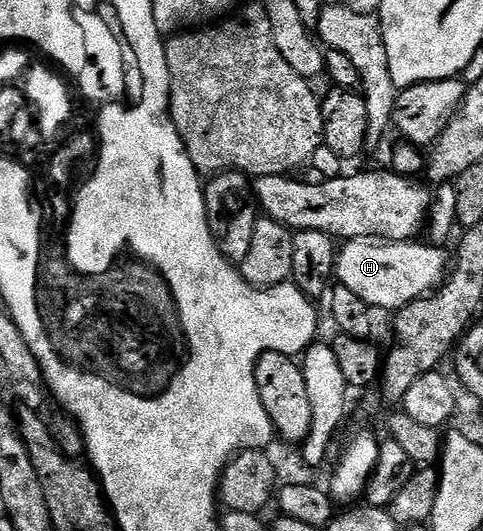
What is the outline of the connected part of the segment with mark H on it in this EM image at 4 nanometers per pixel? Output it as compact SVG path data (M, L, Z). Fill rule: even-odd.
M374 236L347 239L339 247L336 256L334 274L339 285L358 292L358 296L362 296L362 300L366 300L366 304L377 311L395 312L433 293L449 273L450 254L439 245L423 246L416 241L388 242Z

